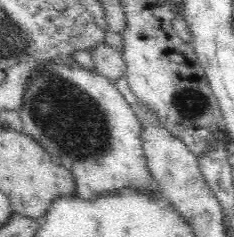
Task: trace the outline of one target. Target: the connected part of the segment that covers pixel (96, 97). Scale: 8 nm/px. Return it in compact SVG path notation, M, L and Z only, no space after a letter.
M61 60L41 66L26 87L20 111L23 134L59 157L59 164L74 176L77 196L96 200L127 188L145 193L157 188L143 152L143 126L105 74Z

